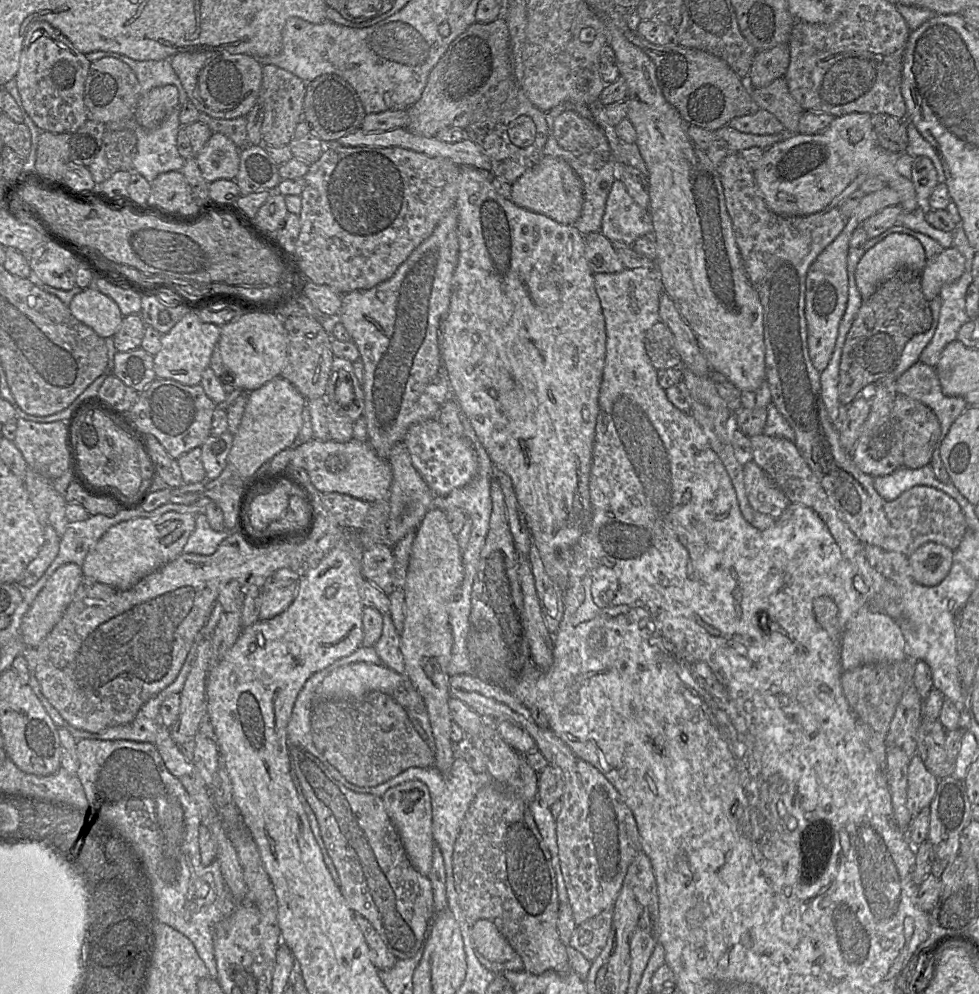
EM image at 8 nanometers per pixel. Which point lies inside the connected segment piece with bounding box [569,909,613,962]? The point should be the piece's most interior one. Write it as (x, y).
(589, 938)

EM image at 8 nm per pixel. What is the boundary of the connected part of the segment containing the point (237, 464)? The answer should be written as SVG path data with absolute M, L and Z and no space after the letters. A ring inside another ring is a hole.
M281 376L250 392L240 425L234 434L232 447L227 457L228 465L234 467L244 480L259 473L259 469L276 454L292 446L303 424L302 412L306 403L305 397L289 381Z

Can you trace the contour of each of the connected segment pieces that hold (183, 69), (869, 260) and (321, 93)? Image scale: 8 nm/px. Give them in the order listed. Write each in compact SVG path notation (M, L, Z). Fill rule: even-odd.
M190 50L175 54L170 63L188 100L200 113L216 119L246 117L258 102L263 65L253 56L227 51Z
M894 232L886 236L872 248L867 250L857 264L855 282L862 300L870 298L878 287L895 275L901 269L909 269L921 273L927 258L925 251L918 239L905 233Z
M323 74L306 83L303 119L324 144L336 143L339 138L360 128L365 114L356 91L342 77L336 74Z

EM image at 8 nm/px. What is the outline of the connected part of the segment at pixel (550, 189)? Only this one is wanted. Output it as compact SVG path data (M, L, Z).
M543 156L511 185L511 200L520 207L544 214L558 223L573 225L582 209L583 184L565 160Z

